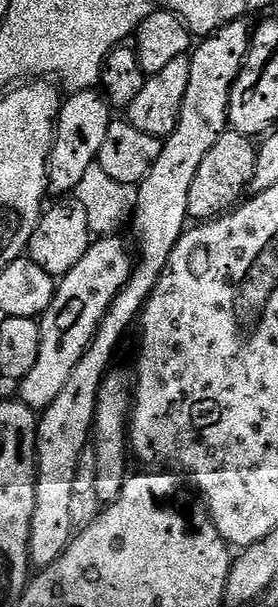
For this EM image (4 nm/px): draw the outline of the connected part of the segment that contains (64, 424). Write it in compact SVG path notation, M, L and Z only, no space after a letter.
M241 19L238 21L231 21L226 27L222 27L217 31L217 33L211 33L209 37L203 38L191 50L190 56L192 59L192 66L190 67L190 84L186 87L186 99L182 99L182 111L180 112L180 121L176 124L176 130L170 134L169 137L163 138L164 150L162 155L158 155L158 163L154 163L154 167L150 167L150 171L146 175L146 179L140 182L138 186L138 192L136 194L136 207L134 210L134 216L131 218L130 226L136 232L136 241L140 244L140 257L135 258L132 274L127 283L122 287L122 291L118 291L118 295L110 303L110 307L106 311L106 315L102 319L102 323L98 327L98 331L94 335L94 339L90 343L90 347L86 351L86 355L82 355L82 359L78 359L78 367L74 367L73 373L70 375L69 381L66 383L66 387L62 387L62 391L58 394L58 399L54 399L54 403L50 403L50 407L43 410L42 416L39 418L38 424L36 426L36 511L34 519L32 520L32 548L30 550L30 561L33 566L43 567L54 563L58 558L60 558L64 552L68 549L68 544L72 542L74 536L74 528L72 529L72 508L76 505L76 472L80 469L80 456L84 453L84 448L89 448L90 438L94 433L94 422L96 419L96 404L98 403L98 395L100 394L100 388L104 382L104 378L108 376L110 370L113 368L112 360L116 357L116 348L120 345L120 340L128 333L128 328L135 326L137 324L138 318L141 313L144 312L144 304L147 303L148 297L152 294L152 288L158 283L158 279L162 275L162 271L166 267L166 263L170 259L170 255L174 251L174 247L178 243L178 239L186 231L186 226L189 224L190 218L188 216L188 208L190 207L190 186L194 183L194 174L198 172L198 167L202 163L202 158L204 158L210 151L210 147L214 147L214 143L218 143L218 139L222 134L226 132L229 128L228 124L228 100L230 99L230 93L232 91L232 85L236 82L236 77L240 74L241 67L244 66L244 60L248 54L248 42L250 40L250 25L247 20Z

